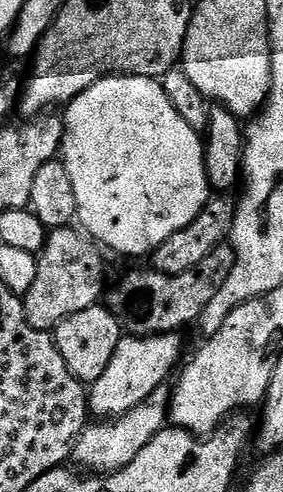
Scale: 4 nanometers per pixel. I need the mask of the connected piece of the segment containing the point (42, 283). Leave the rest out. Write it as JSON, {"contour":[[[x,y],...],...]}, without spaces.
{"contour":[[[62,226],[46,235],[46,246],[38,255],[33,288],[22,295],[25,321],[35,330],[54,331],[65,319],[96,305],[104,297],[104,251],[82,229]]]}

